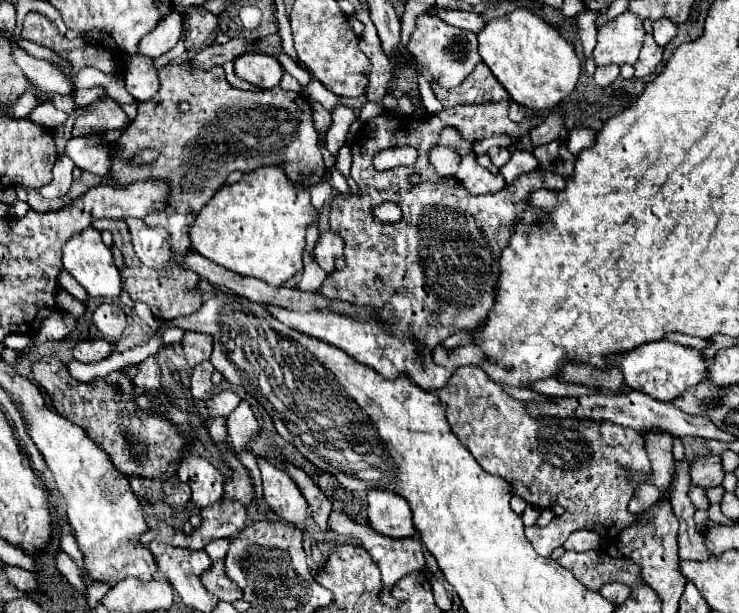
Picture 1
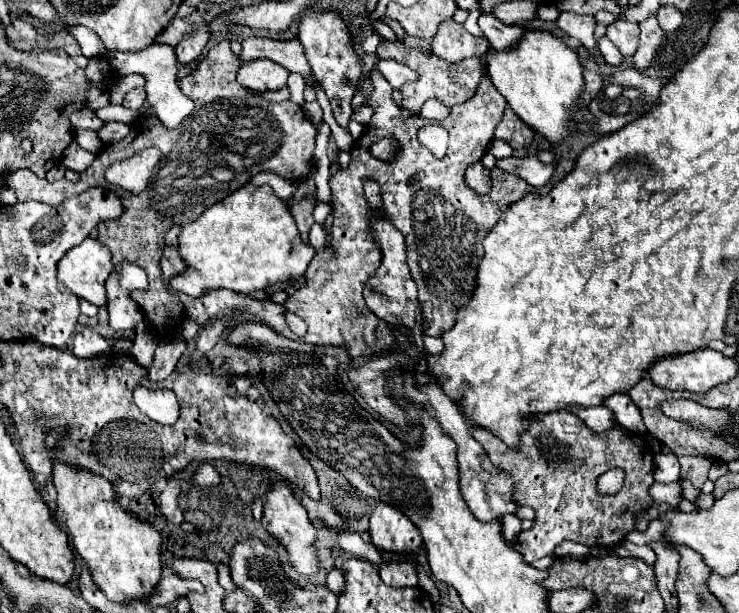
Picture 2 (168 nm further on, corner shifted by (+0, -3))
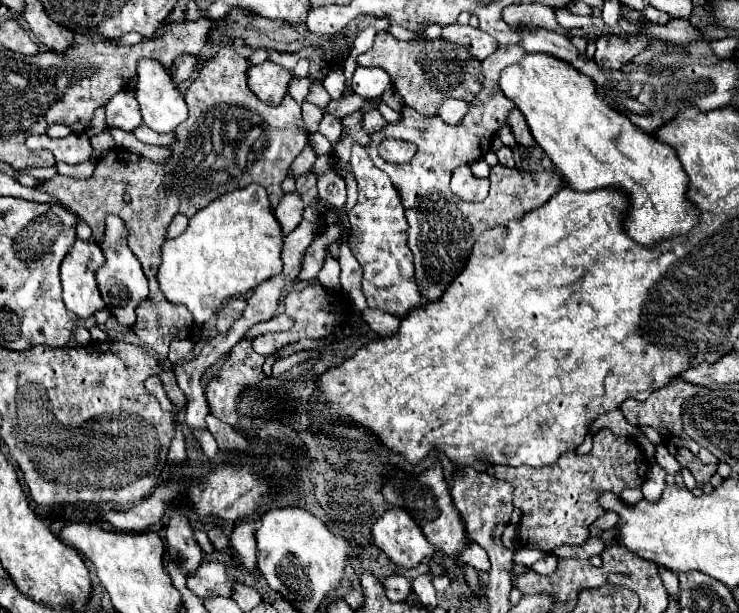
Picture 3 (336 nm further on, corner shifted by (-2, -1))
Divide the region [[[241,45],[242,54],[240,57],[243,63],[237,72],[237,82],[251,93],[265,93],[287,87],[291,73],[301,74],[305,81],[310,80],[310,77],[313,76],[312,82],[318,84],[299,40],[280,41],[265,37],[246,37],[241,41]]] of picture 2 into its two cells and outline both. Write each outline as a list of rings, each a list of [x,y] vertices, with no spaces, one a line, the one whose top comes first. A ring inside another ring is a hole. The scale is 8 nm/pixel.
[[[246,37],[241,41],[241,45],[241,61],[272,60],[286,68],[288,72],[301,74],[305,81],[310,80],[310,77],[313,76],[312,82],[318,84],[299,40],[280,41],[265,37]]]
[[[267,59],[243,62],[237,72],[237,82],[251,93],[277,91],[287,87],[291,72]]]

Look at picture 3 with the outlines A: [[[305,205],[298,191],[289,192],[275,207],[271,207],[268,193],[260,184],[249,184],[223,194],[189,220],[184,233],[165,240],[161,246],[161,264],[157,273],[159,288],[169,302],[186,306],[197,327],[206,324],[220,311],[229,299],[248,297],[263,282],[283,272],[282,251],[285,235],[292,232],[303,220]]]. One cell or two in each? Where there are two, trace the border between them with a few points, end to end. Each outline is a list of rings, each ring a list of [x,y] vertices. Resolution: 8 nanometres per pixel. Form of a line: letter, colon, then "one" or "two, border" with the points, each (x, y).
A: two, border (272, 208), (281, 230), (285, 234)

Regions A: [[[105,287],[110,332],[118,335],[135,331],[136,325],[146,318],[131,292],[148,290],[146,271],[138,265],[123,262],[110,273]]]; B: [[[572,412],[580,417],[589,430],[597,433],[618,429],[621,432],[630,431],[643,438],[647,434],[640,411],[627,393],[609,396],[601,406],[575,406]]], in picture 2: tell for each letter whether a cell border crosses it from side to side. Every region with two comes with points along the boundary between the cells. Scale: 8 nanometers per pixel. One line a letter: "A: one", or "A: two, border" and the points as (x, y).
A: one
B: two, border (602, 405), (609, 409), (614, 419), (625, 430)

